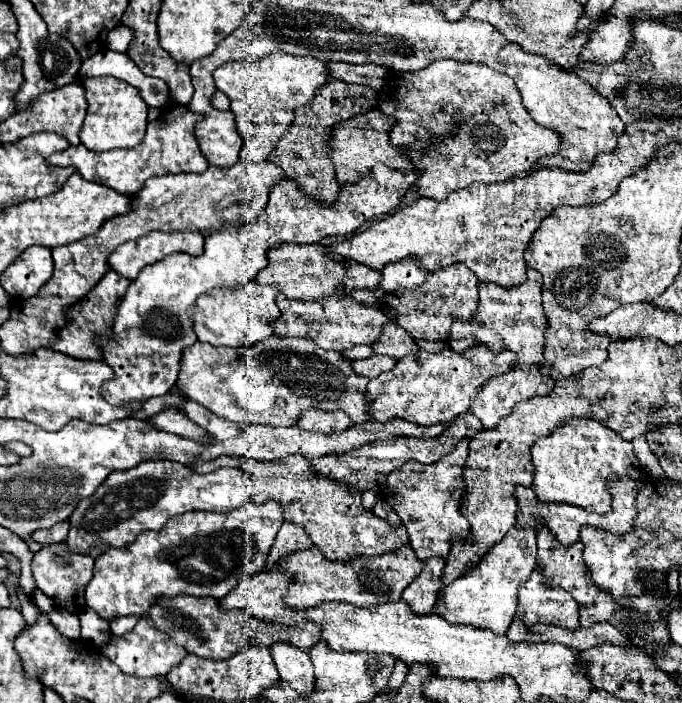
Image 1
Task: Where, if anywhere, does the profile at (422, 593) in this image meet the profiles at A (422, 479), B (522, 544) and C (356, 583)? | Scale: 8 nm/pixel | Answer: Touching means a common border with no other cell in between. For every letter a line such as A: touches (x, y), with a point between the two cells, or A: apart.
A: touches (435, 555)
B: touches (437, 599)
C: touches (412, 580)

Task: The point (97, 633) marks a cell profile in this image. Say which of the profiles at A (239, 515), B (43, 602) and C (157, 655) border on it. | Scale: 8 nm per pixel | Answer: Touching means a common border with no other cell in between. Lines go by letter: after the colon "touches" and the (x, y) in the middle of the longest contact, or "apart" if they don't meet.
A: touches (98, 614)
B: apart
C: touches (107, 642)

